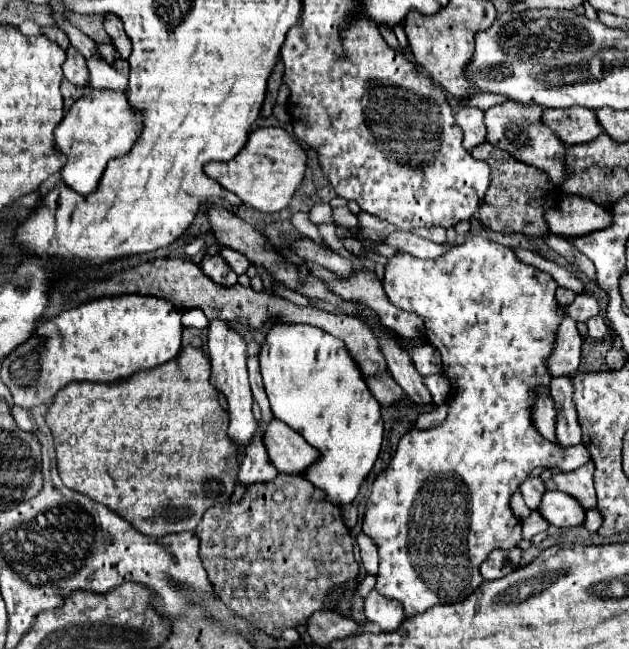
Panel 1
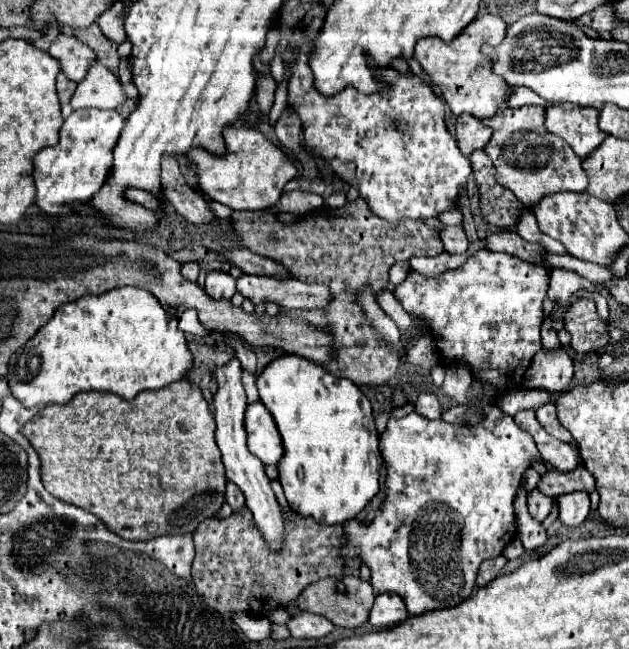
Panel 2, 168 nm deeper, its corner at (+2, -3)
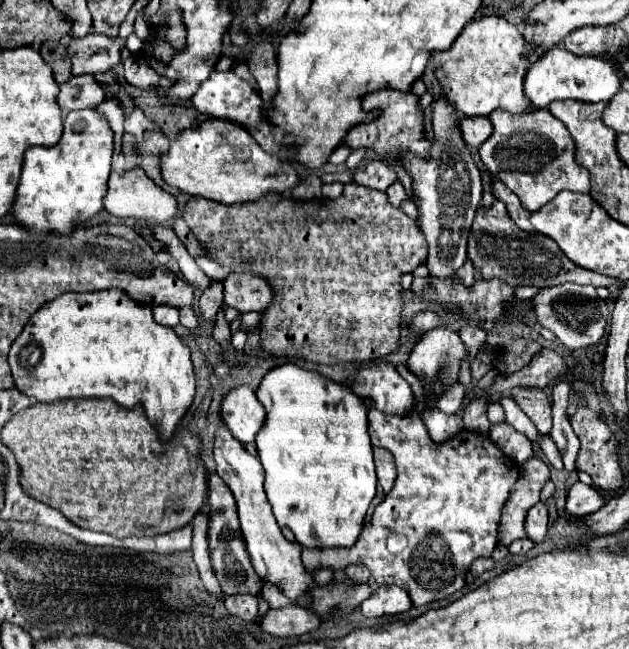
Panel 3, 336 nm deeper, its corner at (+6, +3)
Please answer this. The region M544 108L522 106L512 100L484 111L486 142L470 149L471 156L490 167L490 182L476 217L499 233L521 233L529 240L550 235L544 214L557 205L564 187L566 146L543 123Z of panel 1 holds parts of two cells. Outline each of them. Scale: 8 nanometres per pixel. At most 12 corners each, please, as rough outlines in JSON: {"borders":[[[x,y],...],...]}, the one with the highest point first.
{"borders":[[[542,106],[484,111],[486,142],[564,187],[566,146]],[[490,142],[470,149],[490,167],[477,210],[491,231],[550,235],[561,191],[547,174]]]}

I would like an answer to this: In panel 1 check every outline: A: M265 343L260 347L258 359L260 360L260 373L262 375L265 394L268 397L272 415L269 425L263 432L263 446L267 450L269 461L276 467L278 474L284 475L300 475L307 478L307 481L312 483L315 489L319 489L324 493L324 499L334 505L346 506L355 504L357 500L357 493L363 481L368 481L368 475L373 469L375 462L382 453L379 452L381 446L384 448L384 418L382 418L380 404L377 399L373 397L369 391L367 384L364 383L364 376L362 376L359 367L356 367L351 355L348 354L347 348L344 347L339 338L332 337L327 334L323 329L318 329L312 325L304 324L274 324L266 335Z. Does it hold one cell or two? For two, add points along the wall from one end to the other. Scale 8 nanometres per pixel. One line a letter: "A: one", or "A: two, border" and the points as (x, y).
A: two, border (274, 418), (286, 423), (318, 452), (318, 457), (302, 475)

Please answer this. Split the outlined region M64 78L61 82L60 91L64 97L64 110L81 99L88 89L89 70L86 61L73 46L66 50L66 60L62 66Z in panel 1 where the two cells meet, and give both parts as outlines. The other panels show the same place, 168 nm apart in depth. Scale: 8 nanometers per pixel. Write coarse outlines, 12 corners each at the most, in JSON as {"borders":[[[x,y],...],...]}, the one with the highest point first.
{"borders":[[[73,46],[66,50],[64,79],[88,89],[86,61]],[[62,80],[60,91],[64,97],[64,110],[81,99],[86,88]]]}

